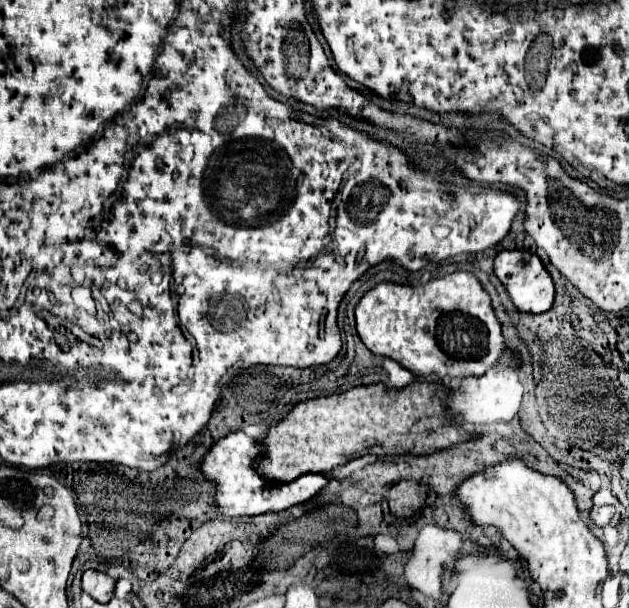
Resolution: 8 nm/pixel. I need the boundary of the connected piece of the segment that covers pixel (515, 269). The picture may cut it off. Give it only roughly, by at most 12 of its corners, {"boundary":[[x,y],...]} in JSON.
{"boundary":[[500,251],[494,273],[518,311],[544,313],[554,283],[538,255]]}

